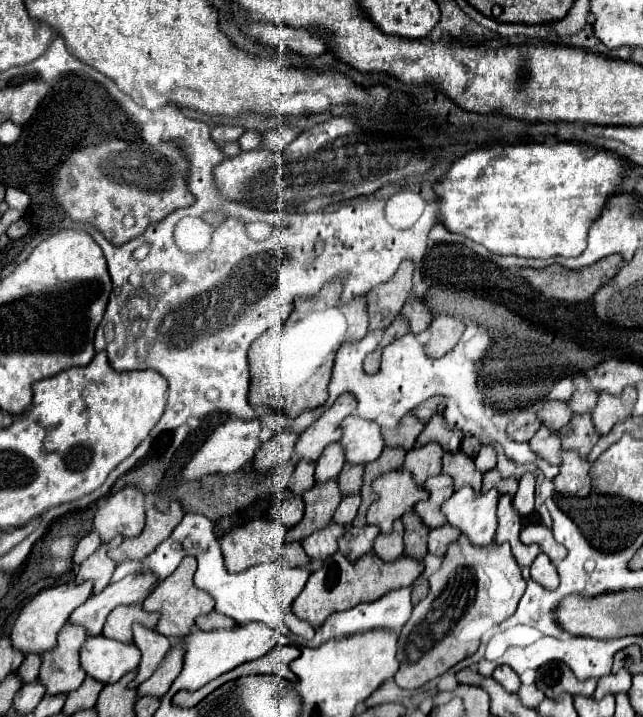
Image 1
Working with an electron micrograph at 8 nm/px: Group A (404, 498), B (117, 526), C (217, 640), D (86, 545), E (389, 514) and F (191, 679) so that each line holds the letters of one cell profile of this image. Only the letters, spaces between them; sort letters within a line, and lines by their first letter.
A E
B
C F
D

